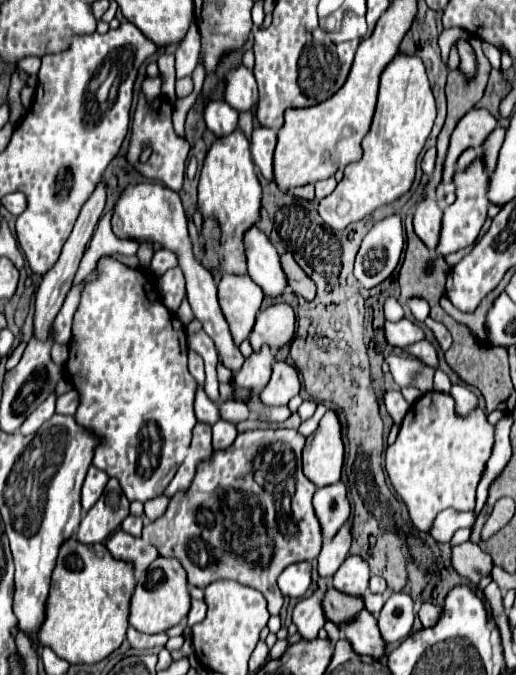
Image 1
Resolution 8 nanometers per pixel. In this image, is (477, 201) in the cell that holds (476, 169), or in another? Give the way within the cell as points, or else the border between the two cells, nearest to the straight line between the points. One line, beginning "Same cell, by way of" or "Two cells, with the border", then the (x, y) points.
Same cell, by way of (480, 186)

